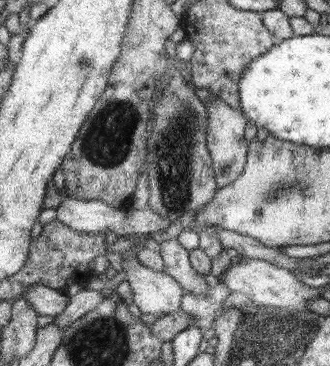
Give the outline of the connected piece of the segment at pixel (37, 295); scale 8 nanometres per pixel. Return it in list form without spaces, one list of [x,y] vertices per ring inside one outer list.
[[[42,284],[26,286],[24,300],[36,310],[39,315],[60,315],[69,303],[69,297],[58,289]]]

